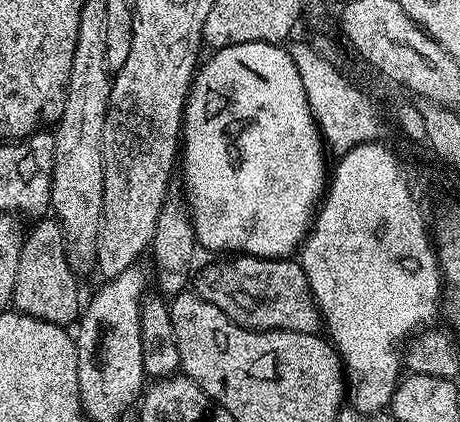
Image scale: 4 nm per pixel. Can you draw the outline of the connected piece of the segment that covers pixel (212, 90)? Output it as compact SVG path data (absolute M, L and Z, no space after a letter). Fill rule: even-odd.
M245 43L220 47L213 52L210 60L203 62L197 70L190 94L186 97L184 112L184 146L180 151L180 175L186 182L184 194L190 208L190 222L194 224L194 237L199 248L207 247L218 253L241 253L255 255L265 259L284 259L293 256L301 248L316 214L316 208L322 202L322 196L328 186L328 148L322 138L322 132L314 121L310 106L304 93L304 81L300 81L300 72L296 61L292 61L289 50L277 43Z

